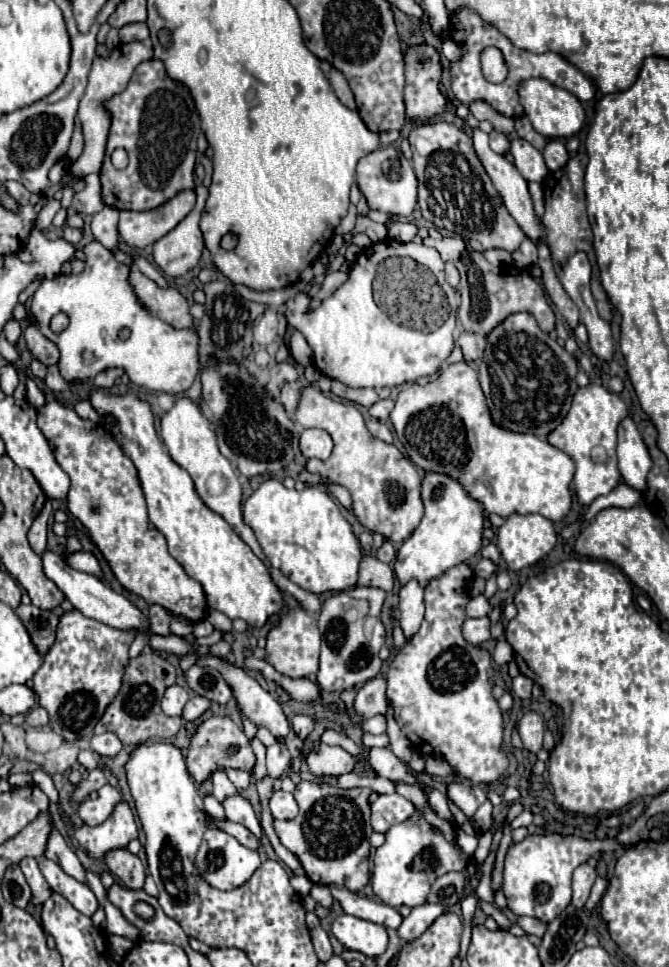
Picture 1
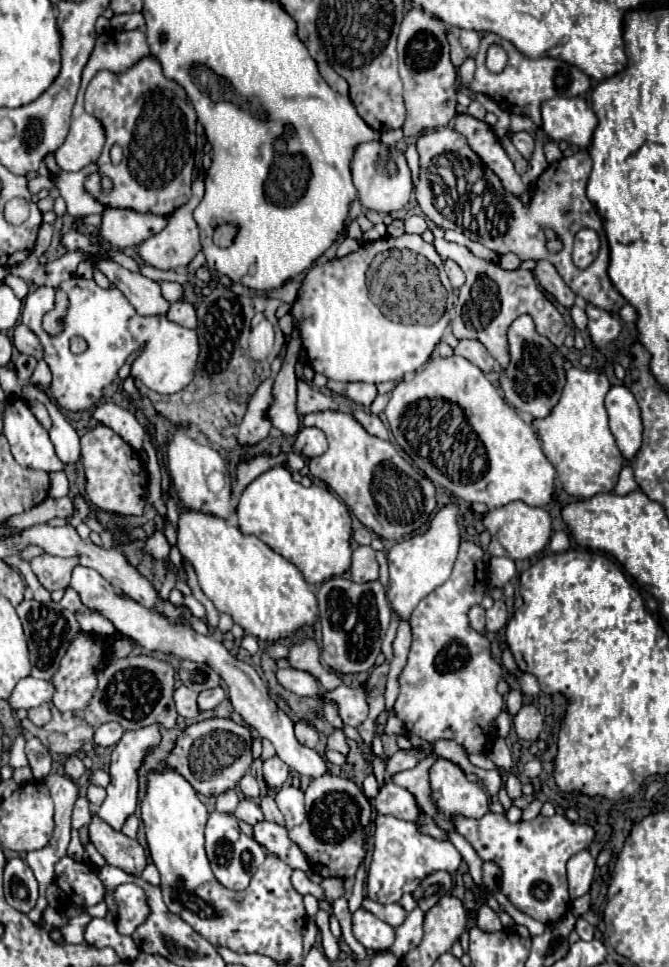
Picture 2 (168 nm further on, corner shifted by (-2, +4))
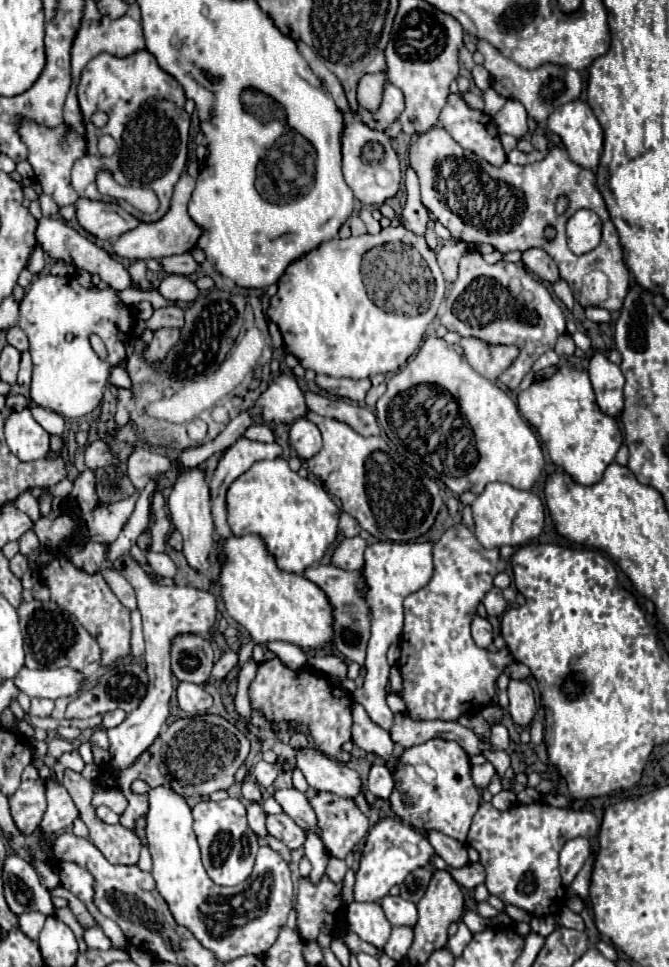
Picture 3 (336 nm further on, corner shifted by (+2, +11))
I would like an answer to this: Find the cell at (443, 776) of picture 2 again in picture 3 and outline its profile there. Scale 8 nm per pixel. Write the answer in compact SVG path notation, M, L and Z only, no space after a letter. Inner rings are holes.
M431 738L423 744L405 748L397 758L393 772L393 792L389 804L393 814L419 832L437 830L459 842L465 842L471 818L479 808L481 794L471 780L469 754L453 740Z

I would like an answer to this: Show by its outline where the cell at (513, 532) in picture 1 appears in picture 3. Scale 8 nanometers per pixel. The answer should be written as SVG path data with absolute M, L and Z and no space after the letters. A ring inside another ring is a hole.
M491 482L475 498L471 508L473 508L473 520L475 520L475 536L485 548L499 548L505 544L519 546L539 536L543 530L543 520L545 520L543 502L531 490L517 490L511 484Z

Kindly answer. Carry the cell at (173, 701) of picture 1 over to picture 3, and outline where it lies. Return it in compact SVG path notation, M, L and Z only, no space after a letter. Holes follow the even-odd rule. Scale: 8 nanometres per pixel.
M181 682L177 688L177 700L179 700L179 708L189 712L191 716L205 714L213 704L211 694L203 686L185 684L185 682Z

